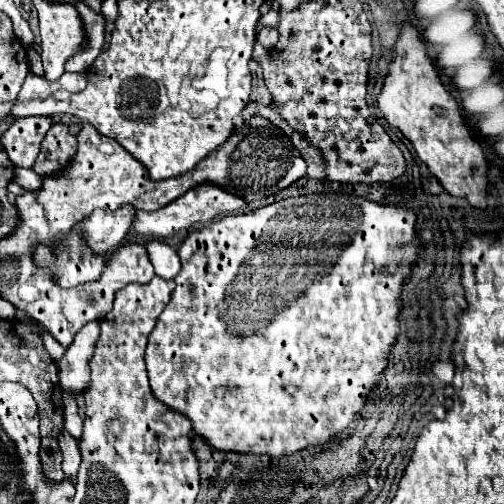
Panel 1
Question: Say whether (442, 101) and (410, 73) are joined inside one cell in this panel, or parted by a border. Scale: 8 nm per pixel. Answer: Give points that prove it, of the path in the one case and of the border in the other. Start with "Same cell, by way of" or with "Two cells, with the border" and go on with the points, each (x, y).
Same cell, by way of (424, 90)

